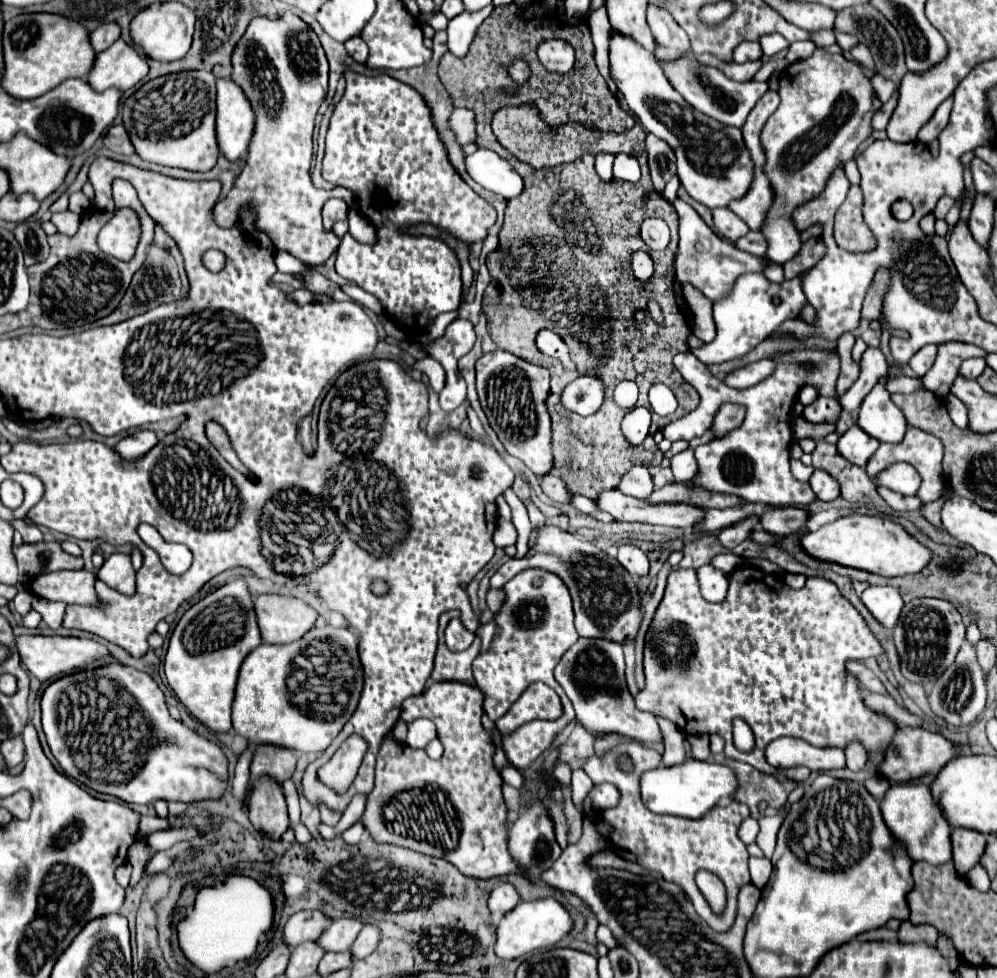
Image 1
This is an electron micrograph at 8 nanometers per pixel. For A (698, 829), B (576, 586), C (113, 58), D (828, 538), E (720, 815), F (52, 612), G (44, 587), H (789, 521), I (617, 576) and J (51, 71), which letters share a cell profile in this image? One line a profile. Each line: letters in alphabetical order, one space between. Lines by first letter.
A E
B I
C
D
F
G
H
J

